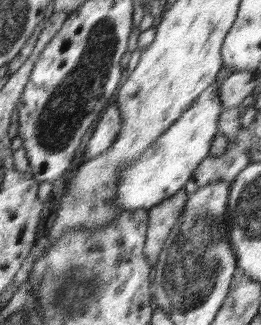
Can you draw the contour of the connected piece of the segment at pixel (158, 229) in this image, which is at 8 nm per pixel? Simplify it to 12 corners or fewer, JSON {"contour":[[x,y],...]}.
{"contour":[[183,190],[148,210],[145,255],[156,268],[159,253],[181,221],[191,192]]}

